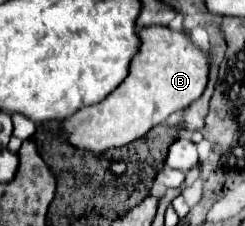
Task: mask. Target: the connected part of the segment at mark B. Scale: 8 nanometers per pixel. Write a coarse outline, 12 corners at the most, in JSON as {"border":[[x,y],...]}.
{"border":[[149,26],[127,78],[61,124],[95,154],[145,136],[203,94],[209,54]]}

